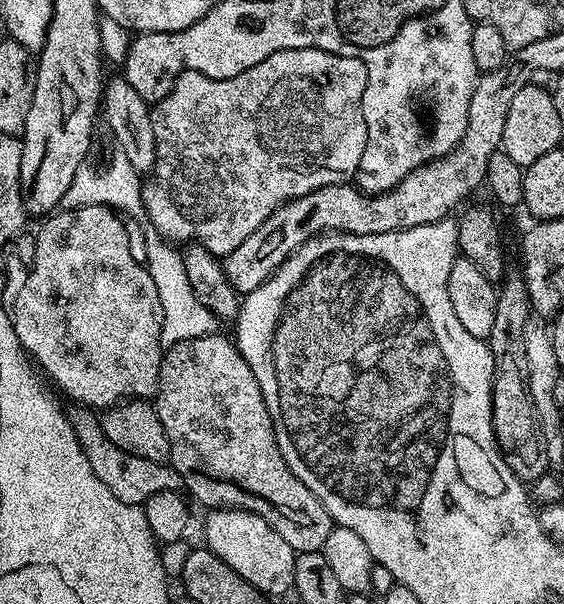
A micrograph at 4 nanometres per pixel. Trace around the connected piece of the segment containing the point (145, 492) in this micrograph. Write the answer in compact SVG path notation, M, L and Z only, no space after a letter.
M75 411L79 412L70 413L69 419L85 458L89 458L89 466L93 466L93 474L97 474L97 478L101 478L101 482L105 482L105 486L109 486L109 490L113 490L113 494L121 498L121 502L142 506L146 500L153 498L153 494L170 492L180 487L179 474L170 463L158 464L149 458L137 458L121 450L121 446L113 446L113 442L105 438L100 417L94 411Z

